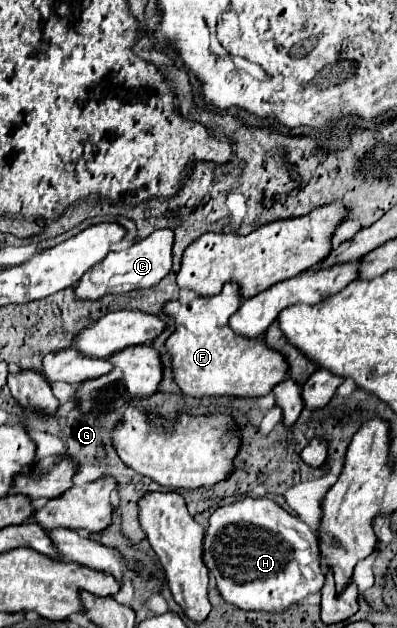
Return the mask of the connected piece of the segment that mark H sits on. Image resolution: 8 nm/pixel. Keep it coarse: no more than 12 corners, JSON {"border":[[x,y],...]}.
{"border":[[274,501],[218,507],[224,601],[286,611],[324,585],[316,533]]}

